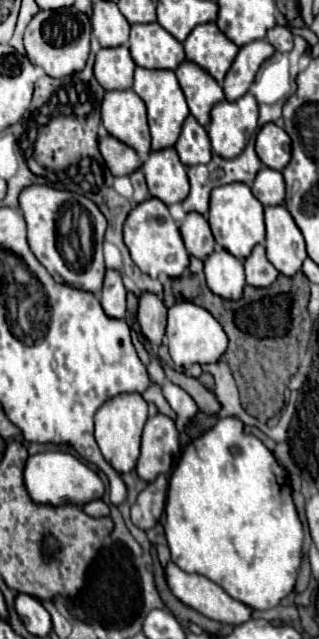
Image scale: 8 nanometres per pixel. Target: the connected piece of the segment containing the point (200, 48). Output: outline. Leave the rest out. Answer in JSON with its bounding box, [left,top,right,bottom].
[184,23,238,83]

